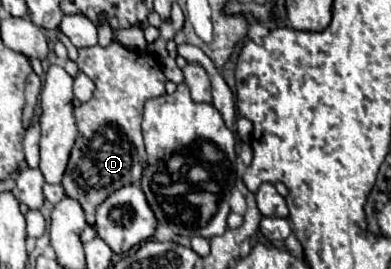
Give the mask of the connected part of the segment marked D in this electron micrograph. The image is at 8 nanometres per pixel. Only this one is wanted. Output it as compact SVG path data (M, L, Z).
M119 45L79 49L79 71L95 83L93 97L73 109L79 137L71 151L71 159L63 177L63 187L69 197L77 197L85 209L87 223L95 223L95 207L105 201L109 193L119 187L139 183L147 161L143 137L141 137L141 115L143 103L151 97L165 93L165 75L161 61L149 51L129 51Z

